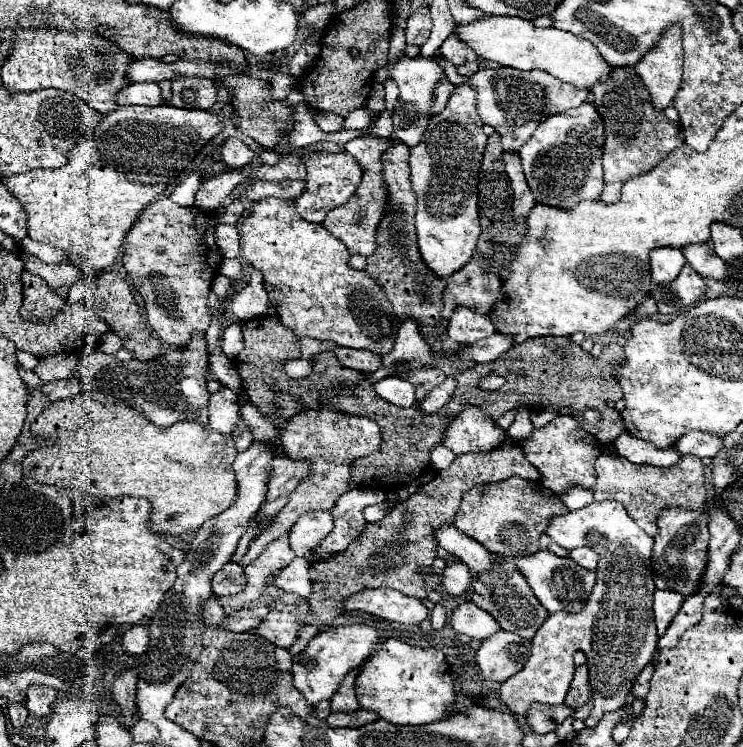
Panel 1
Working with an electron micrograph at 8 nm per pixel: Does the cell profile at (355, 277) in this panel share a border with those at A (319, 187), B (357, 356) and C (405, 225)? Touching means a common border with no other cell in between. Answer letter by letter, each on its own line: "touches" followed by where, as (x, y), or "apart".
A: touches (302, 216)
B: touches (362, 349)
C: touches (384, 293)

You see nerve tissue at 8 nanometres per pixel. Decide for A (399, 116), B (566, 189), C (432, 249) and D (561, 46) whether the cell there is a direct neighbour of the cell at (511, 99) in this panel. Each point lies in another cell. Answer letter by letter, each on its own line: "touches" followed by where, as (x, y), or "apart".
A: touches (440, 66)
B: touches (547, 117)
C: touches (477, 99)
D: touches (548, 73)

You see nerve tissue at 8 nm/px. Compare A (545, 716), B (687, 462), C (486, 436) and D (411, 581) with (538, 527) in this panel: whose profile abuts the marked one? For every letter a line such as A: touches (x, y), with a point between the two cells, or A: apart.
A: apart
B: apart
C: apart
D: touches (491, 483)

